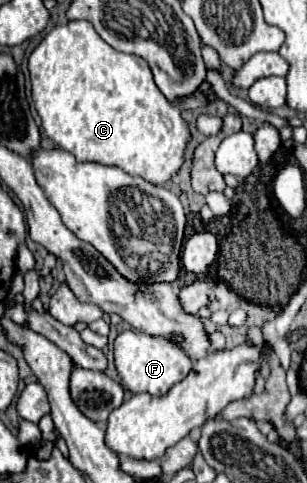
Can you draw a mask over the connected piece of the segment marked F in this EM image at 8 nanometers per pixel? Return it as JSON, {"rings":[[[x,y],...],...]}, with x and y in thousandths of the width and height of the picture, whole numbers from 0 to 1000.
{"rings":[[[397,685],[371,702],[371,760],[417,810],[521,822],[541,818],[560,797],[586,793],[625,768],[625,747],[586,723],[586,710],[567,710],[547,698],[489,698],[456,685]]]}

